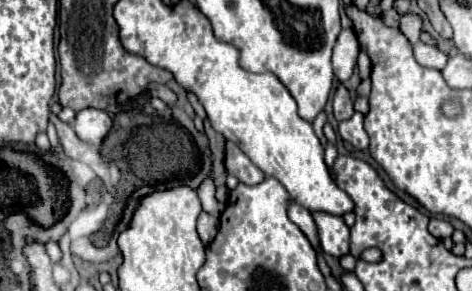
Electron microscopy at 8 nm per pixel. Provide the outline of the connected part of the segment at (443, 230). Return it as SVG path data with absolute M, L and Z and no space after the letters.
M431 219L429 221L429 233L437 239L447 239L447 237L451 237L453 227L451 227L451 223L447 223L443 219Z

